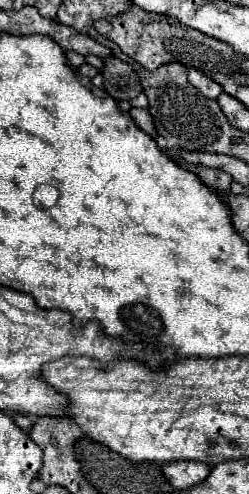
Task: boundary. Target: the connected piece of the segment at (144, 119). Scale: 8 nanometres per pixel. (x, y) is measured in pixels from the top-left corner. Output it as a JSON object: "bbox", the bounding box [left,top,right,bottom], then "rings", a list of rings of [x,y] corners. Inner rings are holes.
{"bbox":[130,108,158,140],"rings":[[[132,108],[132,110],[130,110],[130,116],[136,120],[136,124],[138,124],[146,134],[150,134],[154,140],[158,138],[158,132],[154,130],[154,120],[150,118],[148,108]]]}

